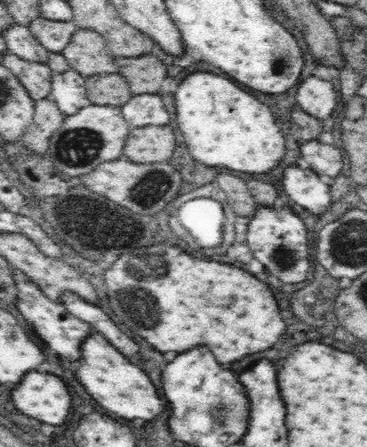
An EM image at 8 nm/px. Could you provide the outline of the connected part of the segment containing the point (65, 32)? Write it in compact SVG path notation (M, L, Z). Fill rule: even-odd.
M38 16L28 27L41 46L49 52L60 53L68 46L78 26L73 21L57 21Z

